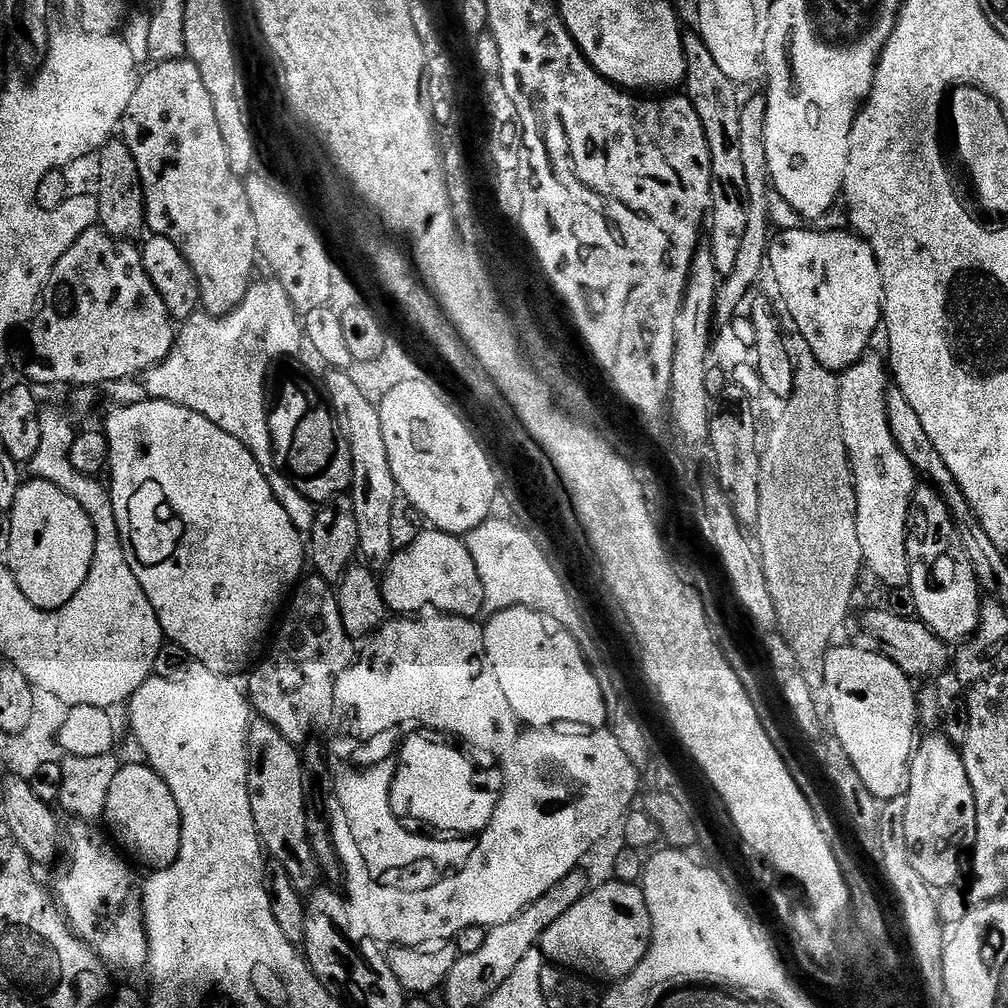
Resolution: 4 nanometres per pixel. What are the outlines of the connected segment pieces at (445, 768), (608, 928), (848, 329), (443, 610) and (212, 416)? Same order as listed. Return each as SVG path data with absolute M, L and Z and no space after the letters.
M425 735L407 736L396 756L395 778L390 778L390 796L386 808L405 812L414 822L440 834L476 836L484 831L490 821L492 798L470 788L464 756L440 744L428 742Z
M609 882L586 894L582 902L574 902L574 906L542 934L538 947L541 957L549 965L589 981L619 982L642 962L651 939L652 923L643 891L632 882Z
M788 228L771 237L767 250L767 267L776 279L776 288L784 299L784 308L796 323L798 336L805 339L814 357L829 371L839 374L854 366L873 347L872 339L882 328L884 318L884 287L880 263L864 240L845 232L807 232L804 228Z
M427 530L417 540L397 551L382 572L382 595L385 605L396 614L420 614L423 608L446 616L476 618L482 612L481 586L474 582L471 557L463 539L447 532Z
M267 278L259 284L259 282L253 283L249 287L248 293L244 296L244 301L233 310L233 312L228 313L227 316L221 316L215 318L207 314L197 314L191 316L190 319L183 321L179 325L178 331L175 333L172 350L168 353L168 356L163 360L162 363L154 365L154 367L145 372L142 377L142 383L144 383L144 388L149 397L153 400L165 400L171 404L177 404L183 408L189 408L192 412L197 412L206 417L207 420L212 422L214 426L218 426L226 434L233 436L237 442L243 448L248 449L252 453L253 457L257 461L263 462L267 461L272 455L272 440L268 430L268 417L266 415L266 404L264 408L264 375L268 372L268 367L271 366L275 360L280 360L283 356L288 356L291 352L296 352L302 346L302 328L298 323L298 315L292 306L290 297L287 296L286 290L282 287L280 283L277 283L275 279Z

